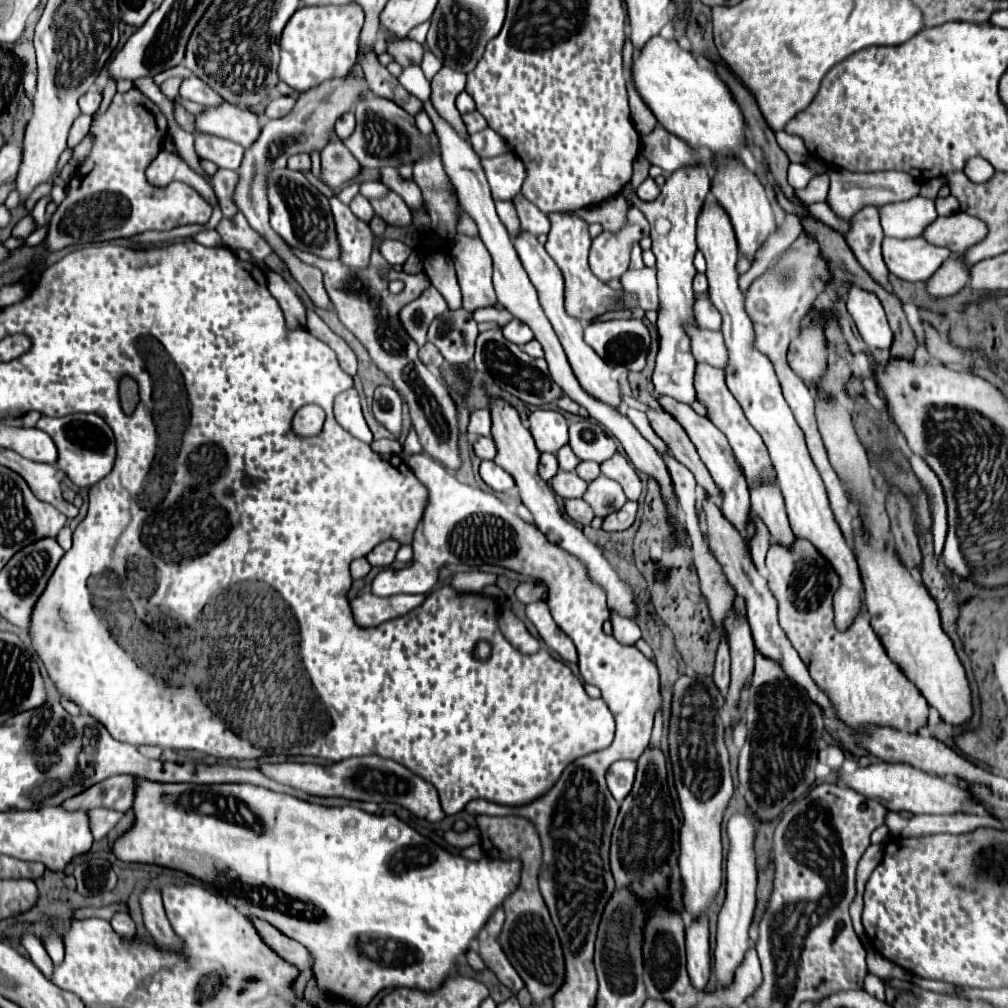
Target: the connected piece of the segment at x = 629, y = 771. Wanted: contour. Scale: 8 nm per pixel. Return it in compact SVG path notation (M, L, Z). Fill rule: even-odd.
M617 760L611 764L607 772L607 786L617 802L623 802L623 798L629 794L635 778L635 762L633 760Z

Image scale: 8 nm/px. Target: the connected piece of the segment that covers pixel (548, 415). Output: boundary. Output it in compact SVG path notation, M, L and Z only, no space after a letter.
M539 408L539 410L531 412L529 422L531 422L529 430L535 438L535 444L537 444L539 452L557 454L557 450L569 442L567 420L561 412Z

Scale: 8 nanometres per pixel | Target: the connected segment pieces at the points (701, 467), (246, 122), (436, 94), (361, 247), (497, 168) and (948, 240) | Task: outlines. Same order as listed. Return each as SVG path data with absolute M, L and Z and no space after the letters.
M647 408L645 414L647 414L647 420L649 420L651 428L655 430L655 434L667 444L669 452L671 452L683 466L687 466L687 468L693 472L697 484L699 484L701 488L705 488L711 496L721 498L719 488L715 486L713 478L709 476L709 470L707 470L705 464L701 462L701 458L699 458L693 442L691 442L689 436L685 434L683 426L681 426L669 412L665 412L665 410Z
M223 102L213 108L203 108L195 116L195 134L211 134L225 140L233 140L243 148L249 148L259 136L259 118L247 108Z
M443 66L441 72L433 78L431 82L431 102L433 106L437 106L437 112L459 132L459 134L465 134L467 138L467 132L465 132L465 124L461 120L461 114L459 110L455 108L455 98L459 92L465 90L465 82L467 82L467 76L465 72L459 72L459 70L453 70L449 66Z
M333 196L329 202L339 240L339 260L349 268L367 270L375 240L373 230L367 222L355 218L349 206L345 206L337 196Z
M515 154L481 160L495 200L513 200L525 182L525 166Z
M955 212L951 216L939 216L933 220L927 230L923 230L921 238L925 238L929 244L945 246L953 254L961 254L965 248L983 240L985 234L987 228L979 218Z

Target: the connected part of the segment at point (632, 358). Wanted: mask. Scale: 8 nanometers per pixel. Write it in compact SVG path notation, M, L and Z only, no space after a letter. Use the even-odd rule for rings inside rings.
M595 320L585 328L585 342L609 364L609 366L625 366L627 370L641 372L645 368L645 360L651 348L651 332L643 324L643 320Z

